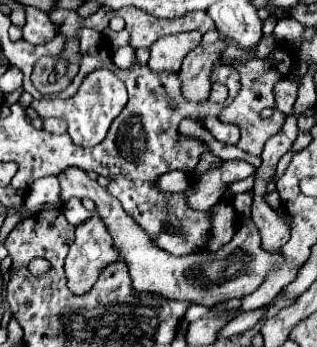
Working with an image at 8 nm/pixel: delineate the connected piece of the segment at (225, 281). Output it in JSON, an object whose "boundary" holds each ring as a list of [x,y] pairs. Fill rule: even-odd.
{"boundary":[[[67,167],[61,175],[61,205],[43,205],[43,210],[61,208],[67,199],[71,197],[89,197],[95,201],[99,209],[101,221],[107,225],[115,247],[121,249],[121,261],[129,265],[129,275],[133,281],[135,291],[141,293],[155,293],[171,299],[185,299],[201,305],[217,305],[223,301],[229,301],[233,297],[245,297],[253,293],[263,281],[273,267],[277,267],[277,259],[281,259],[281,251],[269,253],[261,247],[261,237],[253,221],[243,223],[243,227],[235,233],[231,243],[227,243],[223,249],[217,253],[193,253],[185,257],[175,257],[171,253],[161,251],[159,247],[153,245],[149,235],[137,227],[137,223],[123,211],[121,203],[117,203],[115,197],[107,193],[97,181],[89,179],[85,169],[79,167]]]}

